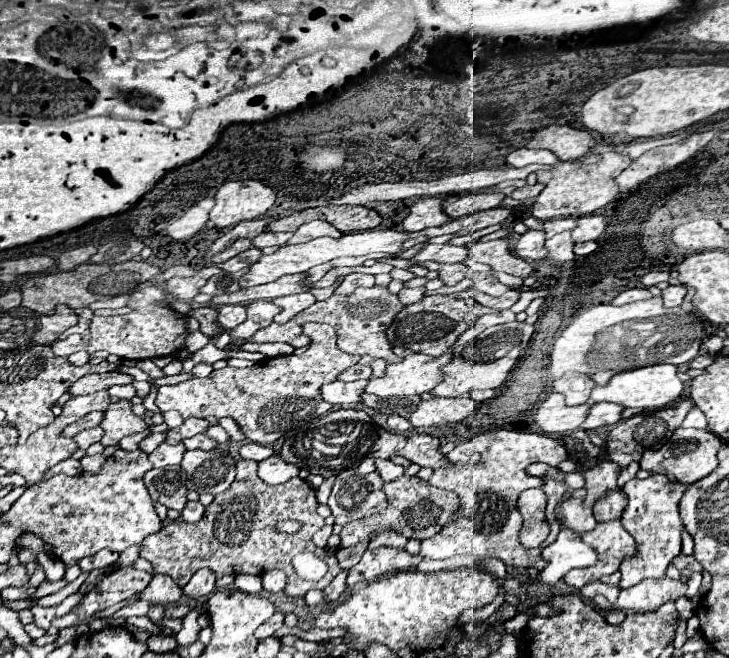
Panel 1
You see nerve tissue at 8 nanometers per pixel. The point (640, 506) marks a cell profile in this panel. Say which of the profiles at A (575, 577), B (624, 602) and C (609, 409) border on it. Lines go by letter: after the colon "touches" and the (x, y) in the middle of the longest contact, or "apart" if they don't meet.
A: touches (634, 539)
B: touches (641, 581)
C: apart

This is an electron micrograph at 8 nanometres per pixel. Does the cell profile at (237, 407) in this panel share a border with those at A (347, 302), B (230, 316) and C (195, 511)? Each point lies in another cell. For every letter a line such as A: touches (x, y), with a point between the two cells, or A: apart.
A: touches (334, 331)
B: apart
C: apart

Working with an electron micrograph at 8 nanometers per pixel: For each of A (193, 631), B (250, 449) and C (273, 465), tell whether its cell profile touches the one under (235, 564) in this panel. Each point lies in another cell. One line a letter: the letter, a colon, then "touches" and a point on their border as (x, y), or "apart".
A: apart
B: touches (250, 459)
C: touches (269, 483)

